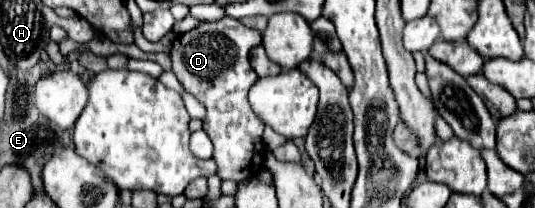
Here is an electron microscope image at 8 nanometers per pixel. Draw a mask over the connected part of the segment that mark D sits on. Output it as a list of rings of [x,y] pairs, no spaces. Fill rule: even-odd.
[[[224,16],[218,22],[206,22],[172,42],[172,72],[186,92],[194,94],[206,106],[204,132],[214,144],[214,162],[222,180],[250,180],[264,164],[264,124],[248,102],[248,90],[258,80],[250,66],[250,50],[262,42],[258,30],[246,28],[242,22]]]

